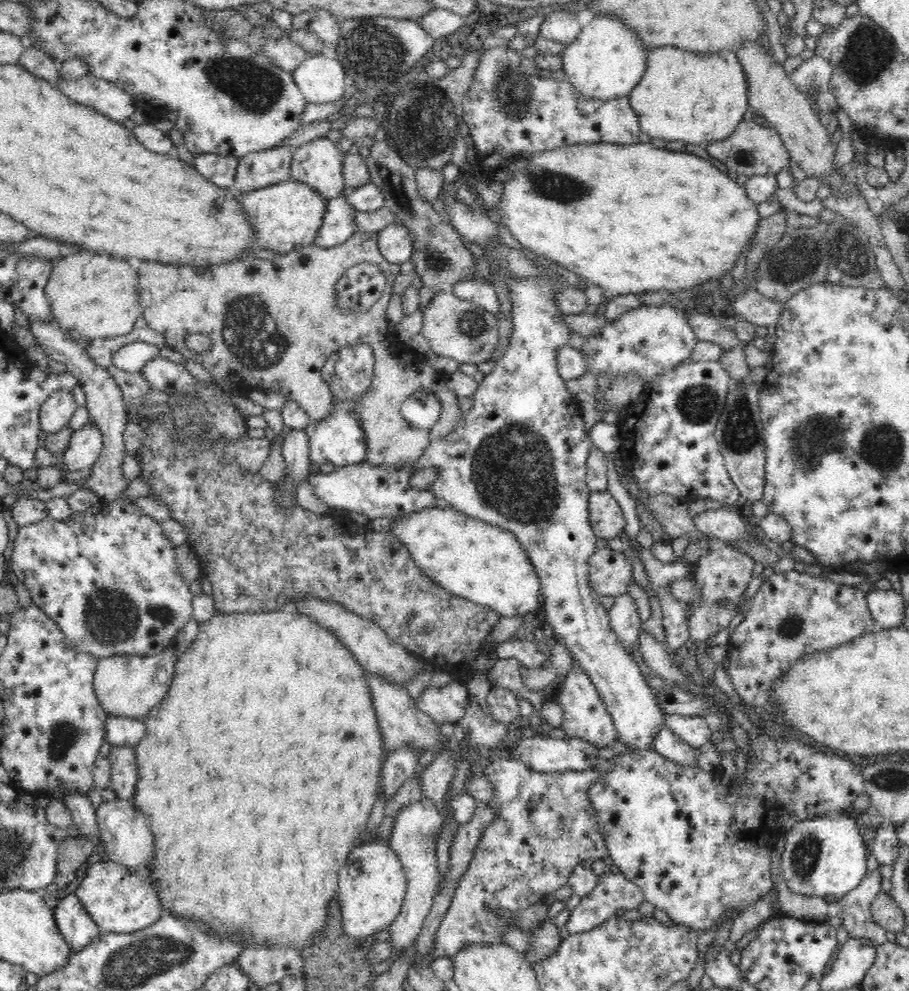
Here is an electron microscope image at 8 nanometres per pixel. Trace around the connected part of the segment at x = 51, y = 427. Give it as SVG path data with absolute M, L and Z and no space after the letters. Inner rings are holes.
M63 388L54 392L40 406L41 430L44 430L47 435L60 432L64 426L69 426L76 410L77 405L72 392Z

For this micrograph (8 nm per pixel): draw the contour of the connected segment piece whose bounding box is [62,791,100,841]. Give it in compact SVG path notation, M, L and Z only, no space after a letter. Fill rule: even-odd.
M71 791L66 796L63 796L62 802L70 809L73 824L79 828L80 834L98 841L100 833L96 818L96 808L90 803L88 797Z

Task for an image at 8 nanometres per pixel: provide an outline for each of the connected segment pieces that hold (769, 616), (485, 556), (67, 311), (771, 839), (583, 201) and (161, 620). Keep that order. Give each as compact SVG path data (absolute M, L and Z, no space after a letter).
M794 570L774 573L766 579L752 601L729 625L731 638L727 656L730 665L727 673L743 703L776 712L779 706L769 700L772 686L804 654L824 652L875 632L875 621L866 596L866 586L840 586Z
M448 506L394 516L390 533L408 547L416 567L425 576L436 580L441 588L455 596L508 617L526 613L534 616L541 608L541 580L528 553L510 531Z
M82 251L54 261L44 291L52 303L52 315L58 326L72 340L111 339L132 332L137 318L142 315L138 278L138 272L128 261Z
M753 726L748 733L749 748L751 748L751 759L747 763L745 775L740 781L738 777L728 777L724 775L722 768L713 771L704 771L698 765L680 765L668 759L657 757L652 749L634 750L628 753L620 753L606 765L606 776L600 776L598 782L594 782L588 788L588 797L598 813L598 827L602 829L602 834L606 842L606 849L610 851L610 858L616 866L620 868L620 873L628 880L631 880L637 887L642 889L646 901L655 907L661 908L668 914L672 922L675 924L684 924L688 928L696 932L704 932L704 930L718 930L721 922L724 922L728 915L728 910L733 910L736 914L744 912L746 908L750 908L756 900L764 898L766 894L770 894L774 889L770 868L772 868L772 850L776 849L778 841L785 835L777 825L778 820L782 820L784 814L794 816L797 822L804 820L812 820L818 817L828 815L832 812L842 813L854 804L854 800L864 793L864 775L859 762L854 758L841 757L840 754L826 754L816 750L812 744L803 742L802 740L786 740L780 737L772 737L766 734L762 726Z
M637 143L632 145L591 144L564 146L546 153L534 153L528 157L528 164L522 172L517 172L512 179L503 182L504 192L496 211L502 217L502 224L524 246L538 256L554 260L560 266L580 275L585 281L603 288L604 303L622 296L622 294L642 294L642 292L669 292L676 294L678 290L690 290L694 286L702 286L710 280L724 280L740 260L740 254L746 246L752 245L756 236L756 228L760 225L758 203L750 200L744 187L730 179L728 174L714 167L694 154L670 152L662 148L654 148L652 144Z
M100 500L84 512L72 513L66 520L56 520L48 516L44 520L28 526L19 527L15 538L10 568L14 581L22 581L30 592L32 605L38 606L46 615L60 626L66 640L73 643L78 651L88 653L97 659L108 658L120 654L135 654L136 656L154 656L164 652L164 648L171 646L180 630L193 616L194 594L190 592L190 585L185 582L179 572L179 564L175 558L174 546L161 532L159 523L151 516L144 514L133 501L116 500L106 502Z

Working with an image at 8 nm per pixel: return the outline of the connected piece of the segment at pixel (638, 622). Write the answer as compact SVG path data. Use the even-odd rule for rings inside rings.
M628 594L616 597L614 605L608 609L608 617L620 643L632 653L643 624L634 598Z

